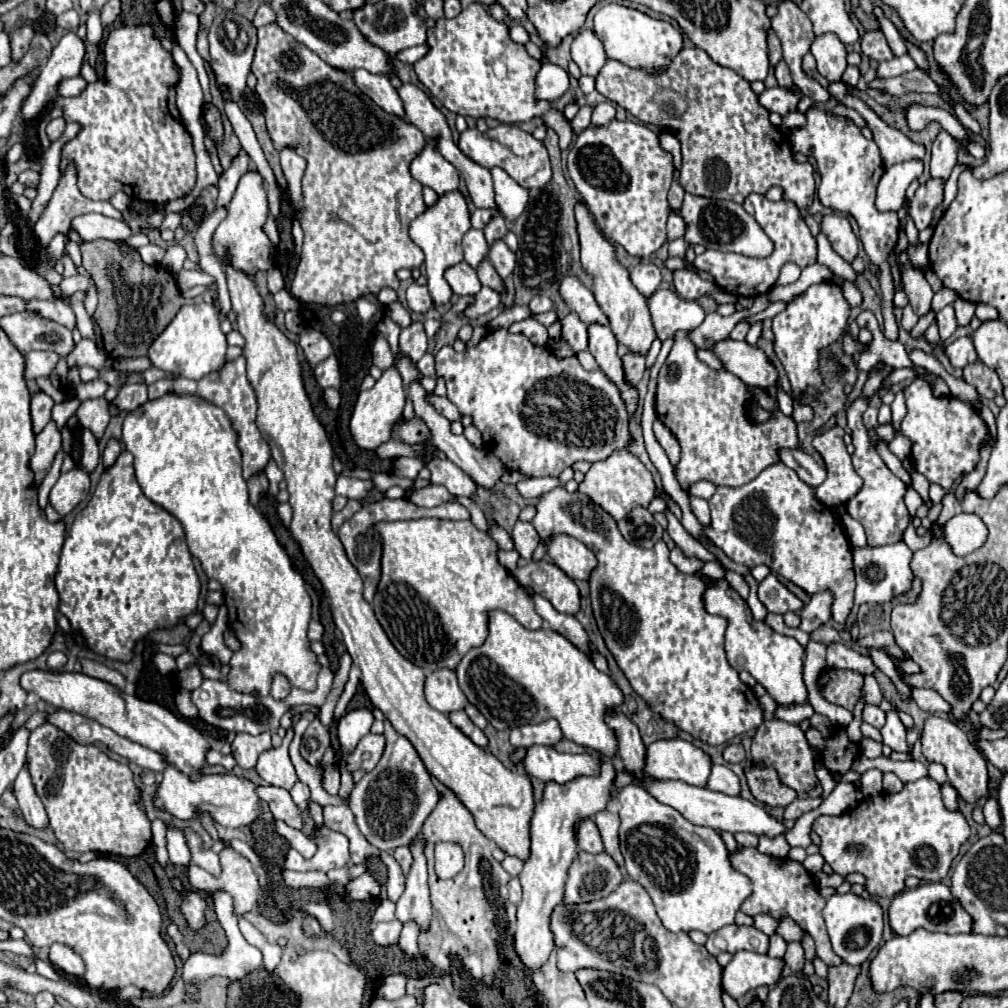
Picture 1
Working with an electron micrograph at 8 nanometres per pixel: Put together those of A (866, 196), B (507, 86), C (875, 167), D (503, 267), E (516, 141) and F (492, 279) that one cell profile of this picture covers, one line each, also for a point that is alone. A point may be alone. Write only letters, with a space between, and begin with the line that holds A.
A C
B
D
E
F

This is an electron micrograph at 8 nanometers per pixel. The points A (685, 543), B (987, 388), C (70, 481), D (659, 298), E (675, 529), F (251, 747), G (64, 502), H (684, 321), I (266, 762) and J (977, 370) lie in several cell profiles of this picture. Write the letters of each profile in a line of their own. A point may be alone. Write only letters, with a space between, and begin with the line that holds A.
A E
B J
C G
D H
F
I

